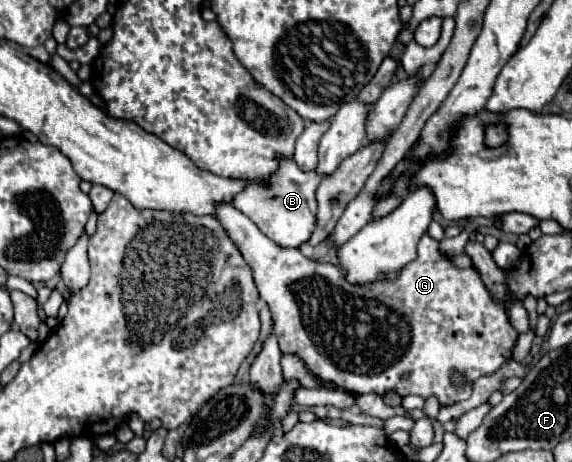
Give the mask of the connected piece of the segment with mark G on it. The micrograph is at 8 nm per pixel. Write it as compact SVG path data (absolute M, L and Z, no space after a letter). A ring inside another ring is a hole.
M217 203L213 217L227 231L229 239L237 245L253 271L257 291L273 313L275 335L279 337L281 351L297 355L315 375L337 383L353 395L385 395L395 391L401 397L419 395L427 399L435 395L441 405L453 405L471 397L471 385L475 379L495 373L511 359L511 349L519 333L511 327L503 303L489 293L481 275L473 267L457 269L447 257L443 257L439 253L439 243L429 235L421 237L417 259L403 267L393 281L353 285L345 279L345 271L339 265L313 261L299 249L277 247L277 243L261 235L257 225L231 203ZM451 371L463 371L469 385L461 389L453 387L449 379Z

